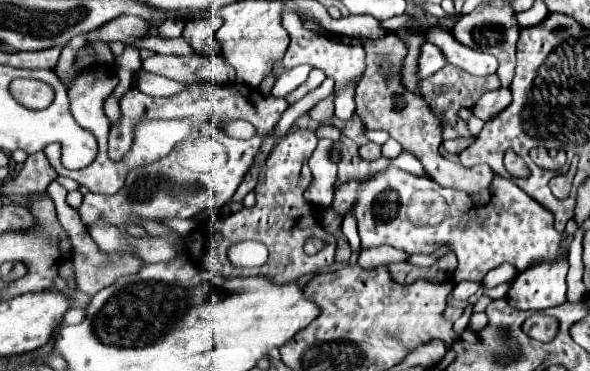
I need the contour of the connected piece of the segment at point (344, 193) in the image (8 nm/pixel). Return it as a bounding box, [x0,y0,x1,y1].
[332,167,566,282]

